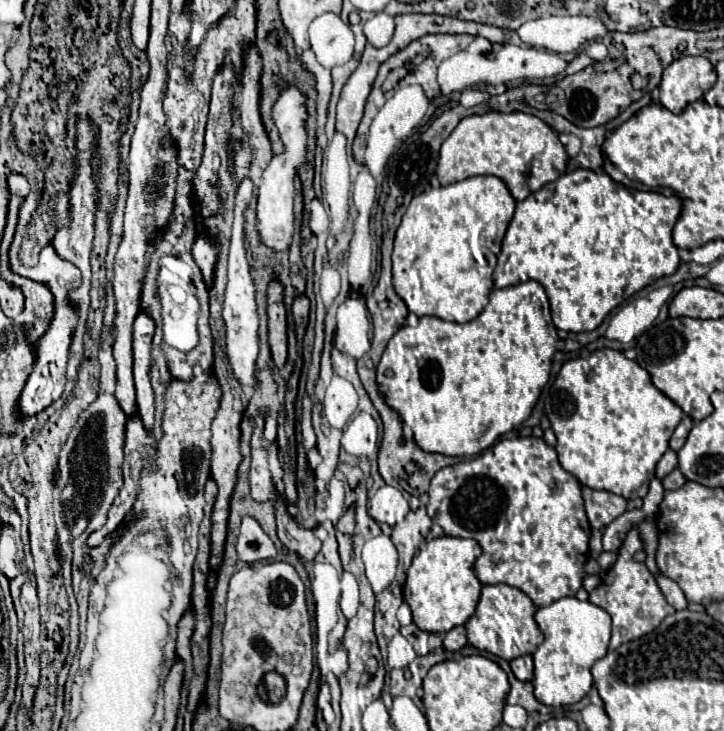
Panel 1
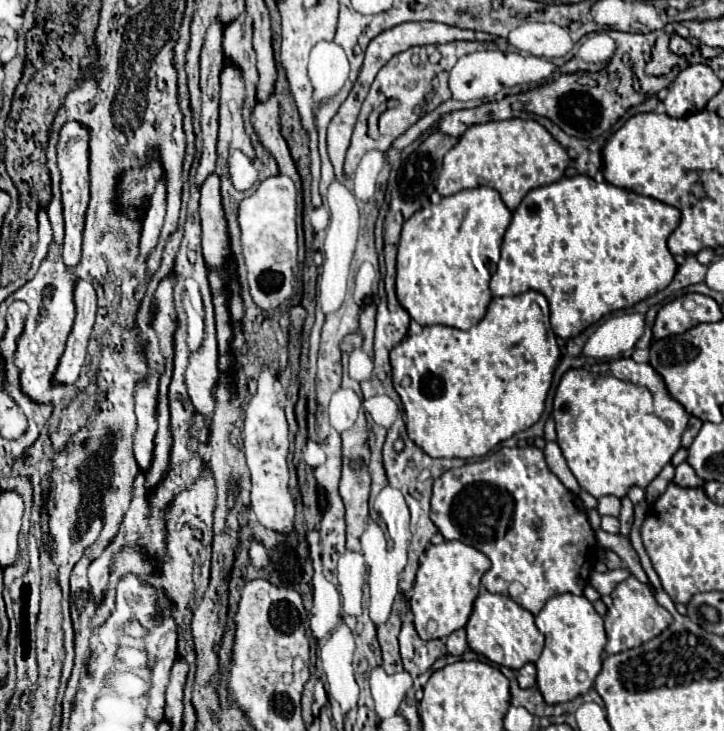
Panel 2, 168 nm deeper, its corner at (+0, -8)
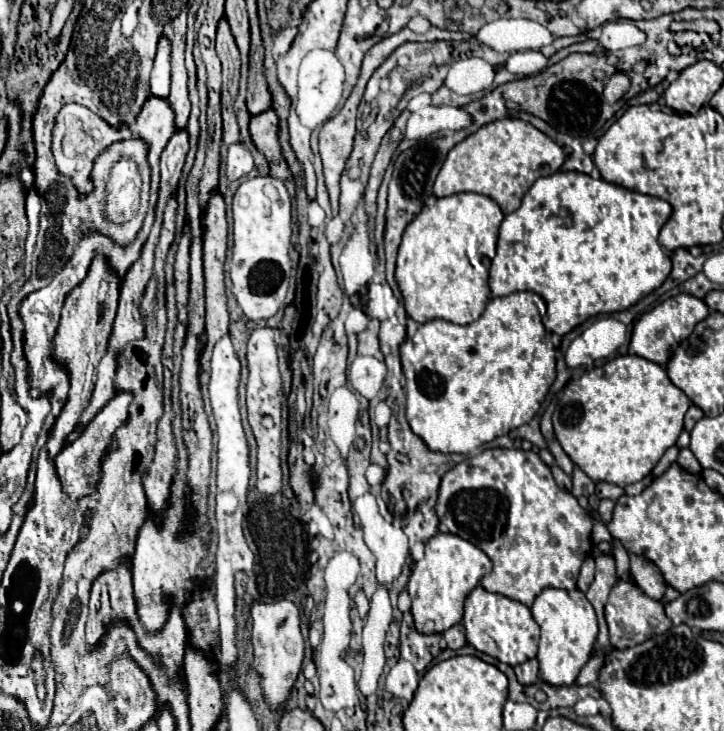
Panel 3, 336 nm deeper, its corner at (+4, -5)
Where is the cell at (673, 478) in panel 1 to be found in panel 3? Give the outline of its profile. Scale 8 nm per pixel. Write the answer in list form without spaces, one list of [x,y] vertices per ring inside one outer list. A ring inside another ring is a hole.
[[[686,447],[686,449],[680,449],[680,455],[678,455],[678,461],[676,461],[682,469],[690,471],[690,473],[702,473],[702,467],[700,463],[696,461],[696,457],[692,455],[692,451]]]

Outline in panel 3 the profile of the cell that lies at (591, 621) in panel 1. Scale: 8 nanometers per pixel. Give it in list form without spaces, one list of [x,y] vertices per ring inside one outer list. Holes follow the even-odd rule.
[[[546,587],[534,599],[532,615],[540,625],[540,641],[538,641],[540,677],[550,685],[572,685],[580,669],[590,659],[592,647],[596,643],[598,621],[594,607],[580,589],[566,591],[566,589]]]

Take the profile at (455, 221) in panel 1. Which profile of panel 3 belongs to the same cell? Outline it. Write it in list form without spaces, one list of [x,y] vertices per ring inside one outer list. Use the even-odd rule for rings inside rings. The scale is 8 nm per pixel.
[[[458,193],[458,195],[438,199],[436,205],[432,207],[424,207],[422,213],[418,213],[408,223],[398,251],[396,281],[404,297],[406,313],[414,321],[426,323],[432,319],[444,319],[458,325],[468,325],[482,315],[486,301],[490,299],[488,267],[492,257],[496,255],[498,227],[502,219],[504,215],[494,199],[478,193]]]

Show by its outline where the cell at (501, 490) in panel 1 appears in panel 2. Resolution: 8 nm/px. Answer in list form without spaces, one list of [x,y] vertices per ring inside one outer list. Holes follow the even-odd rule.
[[[536,446],[498,448],[480,462],[446,470],[434,480],[430,518],[446,540],[460,540],[484,552],[492,560],[490,570],[482,576],[482,586],[488,592],[508,594],[508,586],[512,582],[520,582],[524,592],[516,598],[516,602],[532,614],[538,614],[548,598],[560,594],[582,596],[598,558],[598,544],[582,500],[558,480],[558,476],[548,468],[544,452]]]

